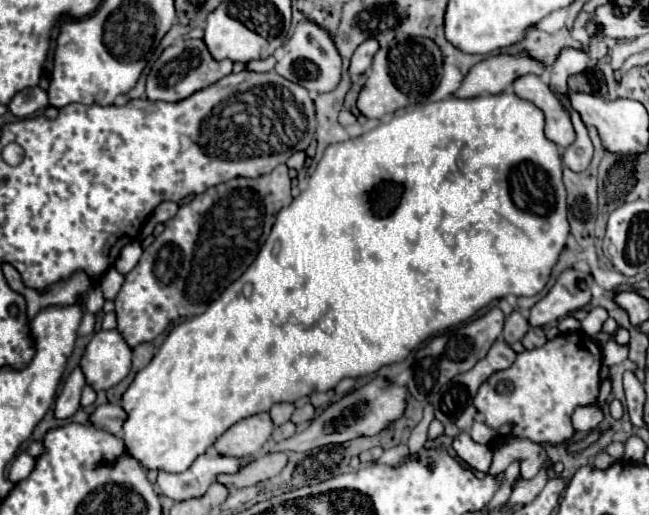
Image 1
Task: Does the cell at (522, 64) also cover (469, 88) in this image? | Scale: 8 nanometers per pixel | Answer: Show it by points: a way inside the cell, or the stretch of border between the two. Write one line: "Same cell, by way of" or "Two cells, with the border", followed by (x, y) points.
Same cell, by way of (500, 74), (493, 84)

